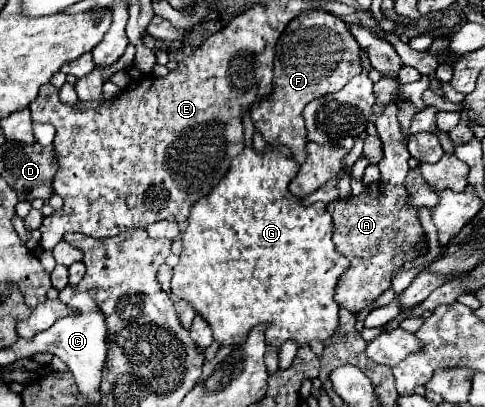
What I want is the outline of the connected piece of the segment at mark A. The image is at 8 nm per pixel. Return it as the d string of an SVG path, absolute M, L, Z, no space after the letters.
M378 181L368 185L360 195L328 203L326 209L332 215L332 241L350 259L350 269L340 277L334 299L350 313L362 311L390 289L394 271L404 263L428 253L426 233L410 205L410 193L404 185L398 187Z

